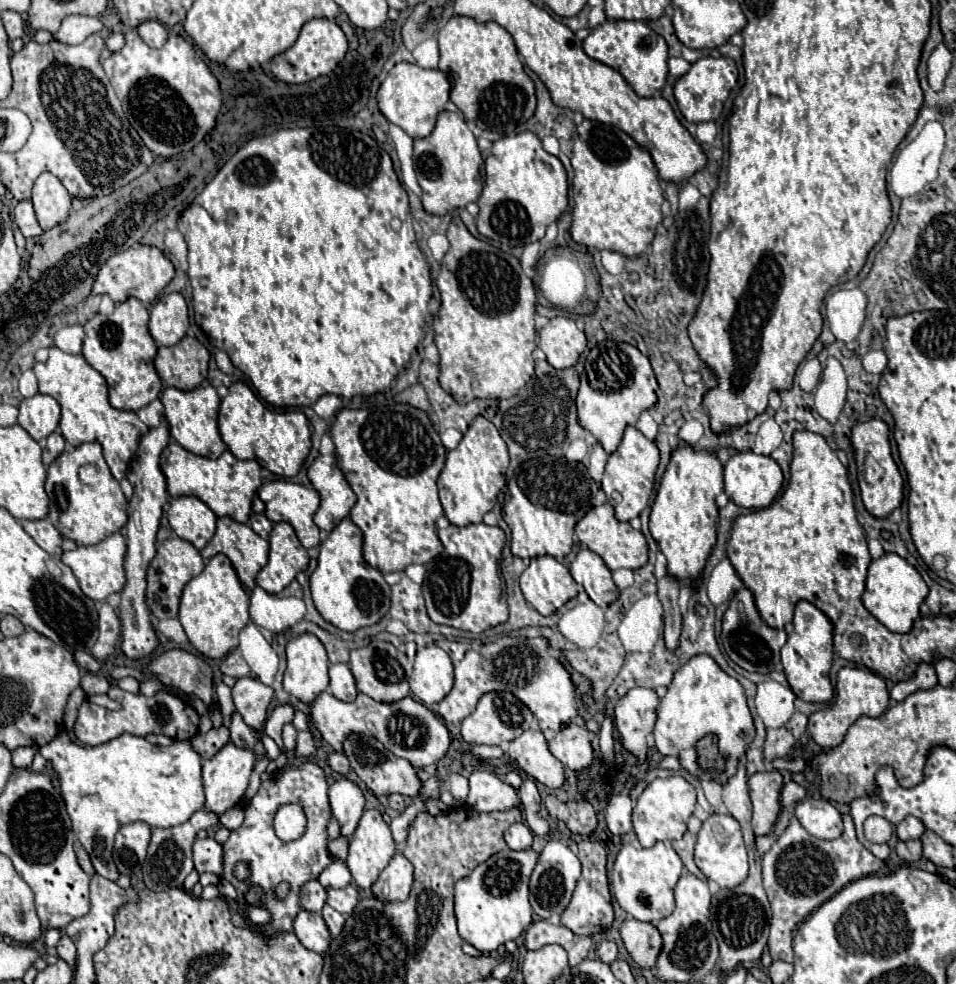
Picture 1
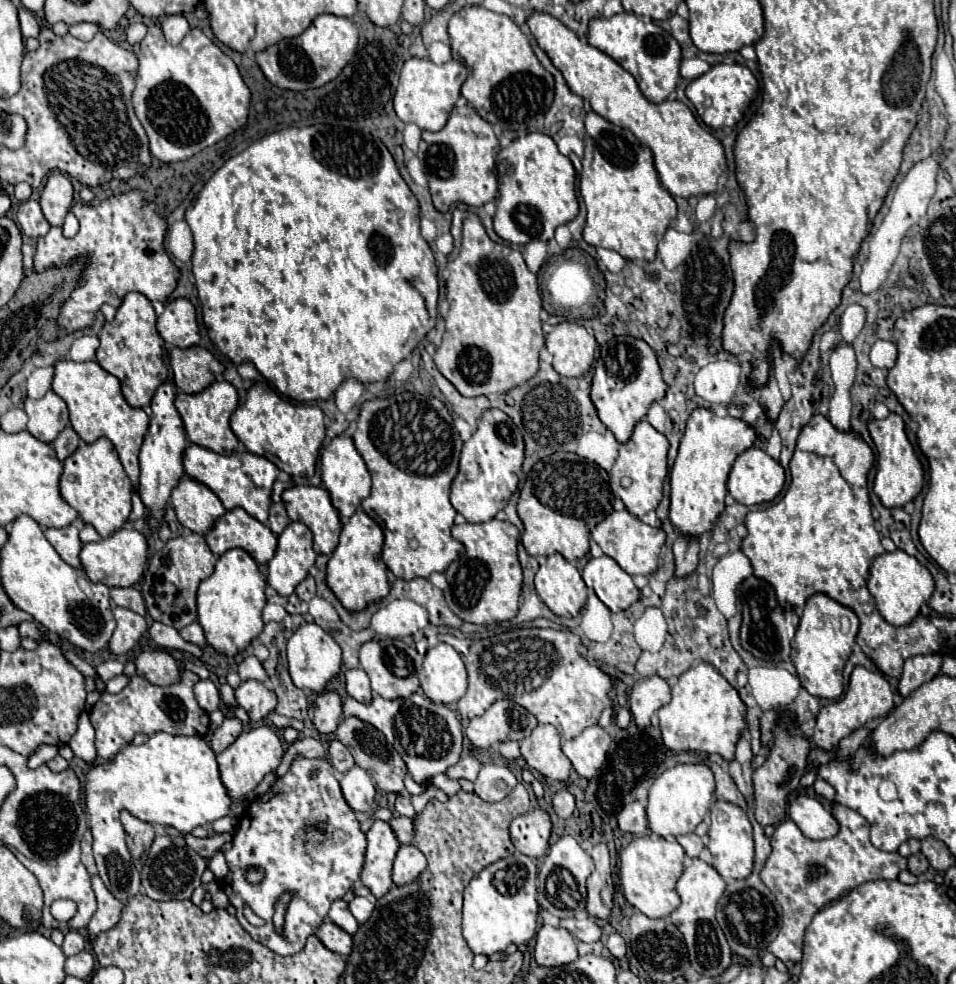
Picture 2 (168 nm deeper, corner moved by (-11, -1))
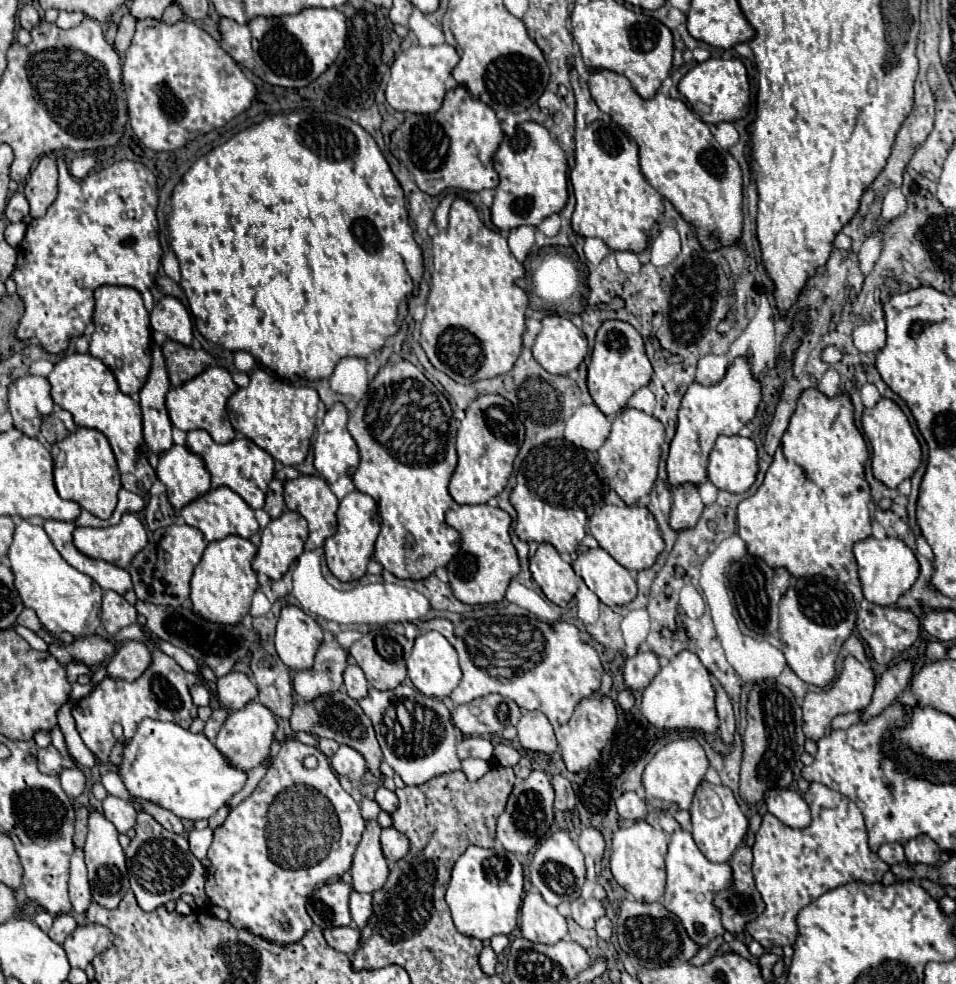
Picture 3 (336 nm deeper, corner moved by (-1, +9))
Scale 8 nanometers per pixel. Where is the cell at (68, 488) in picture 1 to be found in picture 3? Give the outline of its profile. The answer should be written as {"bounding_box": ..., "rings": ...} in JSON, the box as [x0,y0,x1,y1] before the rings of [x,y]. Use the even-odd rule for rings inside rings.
{"bounding_box":[52,428,122,520],"rings":[[[78,428],[64,440],[52,444],[52,458],[54,458],[54,482],[58,494],[64,500],[78,502],[80,508],[88,510],[90,514],[102,520],[110,518],[116,508],[118,490],[122,488],[122,484],[116,458],[112,454],[106,436],[92,428]]]}

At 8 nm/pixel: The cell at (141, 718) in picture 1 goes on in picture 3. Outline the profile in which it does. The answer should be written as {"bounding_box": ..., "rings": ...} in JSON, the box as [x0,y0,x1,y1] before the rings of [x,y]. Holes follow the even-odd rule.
{"bounding_box":[72,650,196,764],"rings":[[[152,650],[152,666],[134,682],[126,682],[120,678],[106,676],[100,684],[94,686],[94,690],[76,702],[72,716],[76,720],[76,728],[84,740],[84,744],[94,752],[94,756],[108,764],[110,752],[116,744],[116,738],[112,734],[112,726],[118,722],[124,728],[126,740],[130,740],[138,728],[138,724],[144,718],[156,718],[156,720],[168,720],[176,722],[182,728],[190,728],[192,720],[196,718],[196,706],[190,698],[188,688],[196,682],[196,674],[184,672],[170,656],[166,656],[160,650]]]}

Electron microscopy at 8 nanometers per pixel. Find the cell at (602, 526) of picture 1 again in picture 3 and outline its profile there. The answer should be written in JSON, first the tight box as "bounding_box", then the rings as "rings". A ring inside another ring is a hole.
{"bounding_box":[588,506,664,570],"rings":[[[602,506],[588,520],[590,534],[598,540],[598,544],[624,568],[628,570],[644,570],[656,562],[656,556],[664,550],[664,540],[658,532],[658,524],[648,508],[640,506]]]}

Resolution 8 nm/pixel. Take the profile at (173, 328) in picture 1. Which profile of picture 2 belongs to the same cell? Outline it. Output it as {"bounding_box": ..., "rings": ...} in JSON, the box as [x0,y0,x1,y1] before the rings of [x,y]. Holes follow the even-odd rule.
{"bounding_box":[158,298,200,348],"rings":[[[186,298],[168,302],[164,314],[158,318],[158,332],[164,338],[164,342],[176,348],[198,346],[200,334],[198,334],[196,310],[192,302]]]}

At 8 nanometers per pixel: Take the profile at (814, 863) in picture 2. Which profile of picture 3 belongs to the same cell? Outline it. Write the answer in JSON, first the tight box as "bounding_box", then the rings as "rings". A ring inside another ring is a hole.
{"bounding_box":[746,782,890,948],"rings":[[[814,782],[808,792],[804,792],[804,800],[812,810],[812,824],[808,828],[794,830],[782,824],[776,816],[764,814],[752,846],[752,874],[766,910],[752,920],[746,930],[764,948],[792,946],[798,934],[798,912],[824,892],[852,880],[862,880],[868,884],[880,882],[890,870],[890,866],[868,848],[862,812],[850,798]]]}

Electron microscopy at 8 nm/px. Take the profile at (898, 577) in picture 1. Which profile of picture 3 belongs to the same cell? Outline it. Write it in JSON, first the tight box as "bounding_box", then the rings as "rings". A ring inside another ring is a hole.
{"bounding_box":[854,538,920,606],"rings":[[[866,538],[862,542],[854,544],[854,558],[858,562],[858,574],[864,590],[864,598],[876,606],[894,606],[898,598],[912,588],[916,582],[916,576],[920,574],[920,564],[914,556],[914,552],[896,538]]]}

